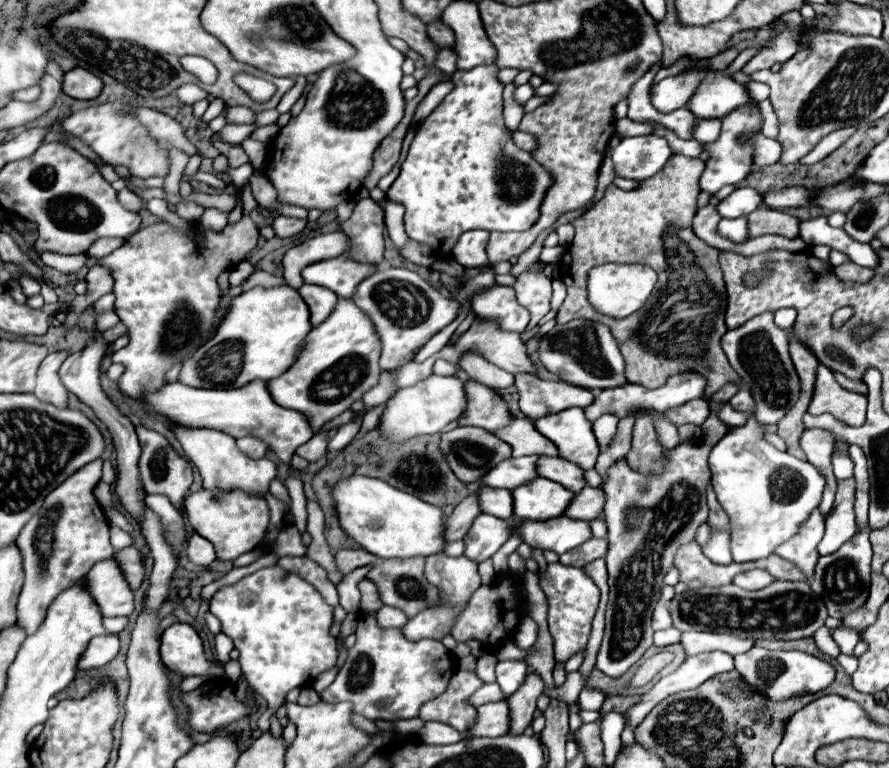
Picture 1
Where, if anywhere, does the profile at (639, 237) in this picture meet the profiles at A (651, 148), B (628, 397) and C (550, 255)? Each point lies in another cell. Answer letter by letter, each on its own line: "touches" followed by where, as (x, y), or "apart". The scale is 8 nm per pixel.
A: touches (658, 171)
B: touches (674, 375)
C: touches (561, 256)

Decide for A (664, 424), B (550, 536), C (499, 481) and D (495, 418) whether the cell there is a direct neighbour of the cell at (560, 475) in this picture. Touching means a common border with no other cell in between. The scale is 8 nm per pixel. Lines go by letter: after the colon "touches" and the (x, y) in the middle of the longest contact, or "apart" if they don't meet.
A: apart
B: apart
C: touches (536, 467)
D: apart

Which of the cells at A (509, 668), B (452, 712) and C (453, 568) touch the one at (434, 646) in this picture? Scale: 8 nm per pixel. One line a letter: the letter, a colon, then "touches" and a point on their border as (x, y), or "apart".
A: apart
B: touches (439, 694)
C: touches (418, 639)

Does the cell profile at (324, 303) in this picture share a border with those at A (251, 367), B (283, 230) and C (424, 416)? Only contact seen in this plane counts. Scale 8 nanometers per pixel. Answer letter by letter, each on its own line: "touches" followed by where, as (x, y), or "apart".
A: touches (307, 307)
B: apart
C: apart

